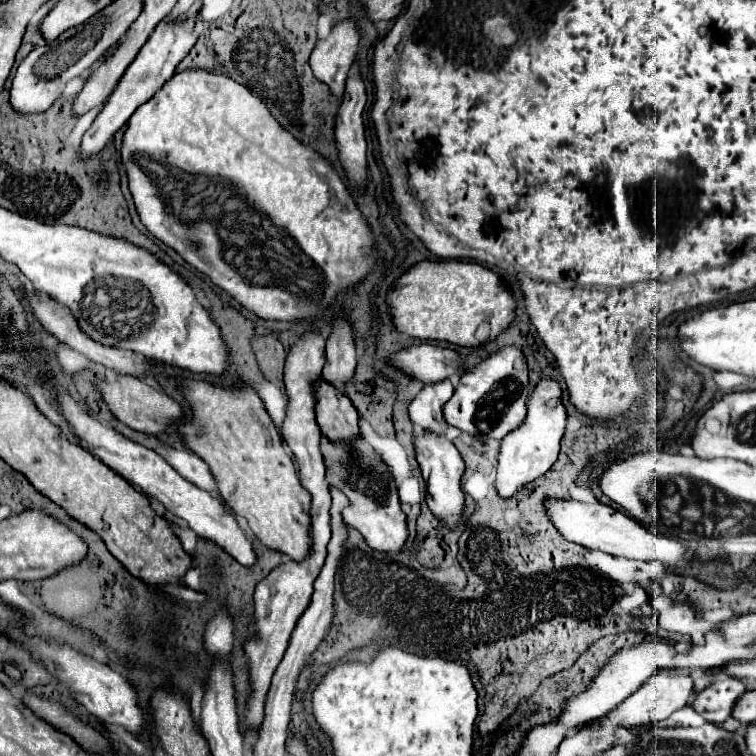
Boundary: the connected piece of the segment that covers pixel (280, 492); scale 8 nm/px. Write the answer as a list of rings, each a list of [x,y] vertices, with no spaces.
[[[191,381],[185,385],[185,397],[193,409],[193,421],[189,421],[181,427],[183,441],[191,451],[195,451],[209,465],[209,469],[217,481],[221,499],[229,503],[229,507],[235,515],[241,515],[247,519],[251,531],[265,547],[285,553],[289,559],[293,559],[297,563],[307,559],[307,555],[311,555],[311,525],[309,525],[311,495],[307,493],[307,489],[303,489],[303,485],[295,473],[295,467],[291,463],[291,457],[285,453],[285,447],[279,441],[275,425],[273,425],[271,417],[267,415],[259,395],[251,387],[221,389],[221,387],[201,383],[201,381]]]

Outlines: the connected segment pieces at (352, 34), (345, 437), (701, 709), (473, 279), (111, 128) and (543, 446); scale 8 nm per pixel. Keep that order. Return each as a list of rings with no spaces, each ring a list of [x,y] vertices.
[[[343,19],[331,27],[331,33],[317,43],[311,53],[311,69],[315,77],[331,87],[331,91],[341,97],[347,71],[351,69],[357,45],[361,39],[361,29],[355,19]]]
[[[325,381],[315,385],[317,393],[317,421],[323,435],[333,443],[355,441],[361,435],[359,429],[359,413],[341,391],[331,387]]]
[[[723,677],[719,681],[713,681],[707,691],[697,693],[693,707],[695,711],[705,717],[709,723],[723,723],[731,717],[735,701],[747,691],[747,685],[739,679]]]
[[[421,261],[413,265],[407,273],[403,273],[395,289],[389,291],[387,303],[391,305],[393,319],[399,331],[419,337],[419,339],[433,339],[433,341],[447,341],[453,345],[461,347],[477,347],[483,345],[475,333],[481,323],[489,325],[489,339],[495,339],[501,335],[515,319],[515,309],[517,309],[517,299],[515,295],[505,287],[505,283],[499,279],[499,275],[491,269],[487,269],[481,263],[473,261]]]
[[[167,19],[167,21],[161,21],[155,31],[151,33],[149,41],[141,47],[141,51],[137,53],[135,61],[127,67],[123,79],[119,81],[119,85],[115,87],[115,91],[111,93],[111,97],[107,99],[105,107],[101,109],[101,113],[97,115],[97,119],[93,121],[93,125],[85,131],[83,135],[83,143],[79,147],[79,155],[85,155],[85,157],[91,157],[91,155],[97,155],[107,143],[109,139],[129,121],[129,117],[133,115],[133,111],[149,101],[155,91],[175,75],[175,69],[177,65],[181,63],[181,59],[189,53],[189,49],[197,43],[197,31],[191,29],[187,31],[185,29],[185,21],[183,19]]]
[[[543,379],[529,397],[525,421],[501,441],[497,465],[497,491],[503,497],[515,495],[523,485],[545,475],[559,455],[559,441],[565,431],[565,407],[561,403],[561,389],[555,381]]]

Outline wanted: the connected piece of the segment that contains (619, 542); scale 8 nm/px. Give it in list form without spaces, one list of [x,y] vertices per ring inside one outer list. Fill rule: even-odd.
[[[547,499],[545,509],[547,509],[547,515],[553,521],[553,525],[559,529],[559,533],[567,541],[583,545],[587,549],[597,549],[597,551],[603,551],[609,555],[621,555],[627,559],[637,559],[637,561],[661,561],[665,567],[673,567],[673,569],[681,569],[681,571],[685,571],[687,567],[691,567],[697,561],[697,557],[691,555],[689,547],[683,541],[669,539],[665,535],[655,535],[613,507],[601,505],[601,503],[589,505],[589,503],[581,503],[581,501],[573,501],[573,499],[569,499],[569,501]]]

